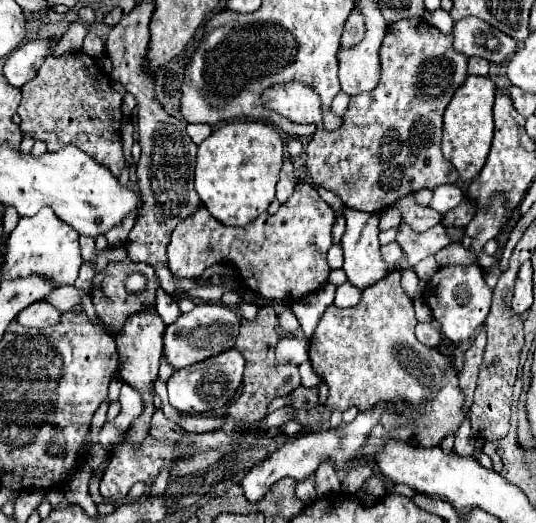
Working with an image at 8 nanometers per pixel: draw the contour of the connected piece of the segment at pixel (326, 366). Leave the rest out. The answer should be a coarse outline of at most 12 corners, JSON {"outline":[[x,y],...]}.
{"outline":[[399,270],[327,306],[309,360],[327,410],[409,398],[413,438],[463,422],[457,372],[415,338]]}

